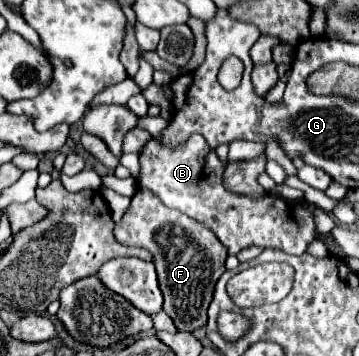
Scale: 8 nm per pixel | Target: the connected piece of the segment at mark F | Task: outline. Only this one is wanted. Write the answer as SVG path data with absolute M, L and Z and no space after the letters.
M140 187L136 191L136 195L132 197L132 203L130 203L126 215L122 217L120 223L116 223L114 235L120 243L146 247L154 255L154 265L158 271L160 289L164 293L164 307L168 311L168 315L174 321L178 321L180 329L206 325L206 311L212 301L214 285L220 279L220 275L226 271L222 267L228 257L228 249L224 249L224 245L220 245L220 241L216 241L216 235L212 233L212 229L208 229L206 225L198 225L198 221L192 221L190 217L178 217L176 209L168 209L166 205L160 205L160 199L150 189Z

